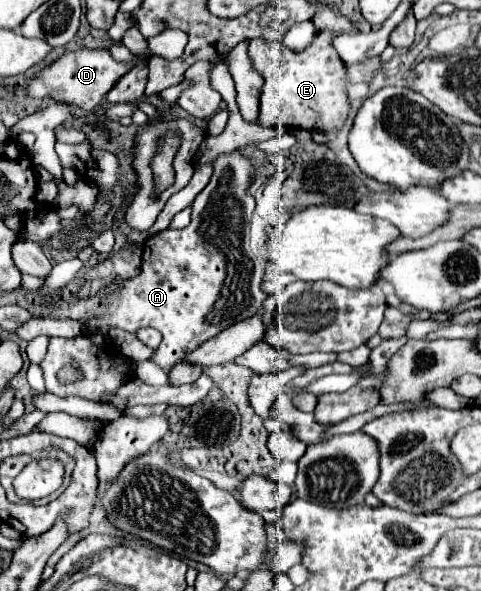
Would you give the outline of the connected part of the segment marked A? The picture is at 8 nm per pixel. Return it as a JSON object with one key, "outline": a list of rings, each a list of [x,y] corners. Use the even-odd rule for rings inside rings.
{"outline":[[[238,152],[218,156],[214,160],[214,174],[208,186],[194,200],[190,226],[182,230],[168,228],[164,232],[150,236],[142,248],[140,274],[130,278],[124,284],[122,294],[116,292],[110,298],[106,298],[102,296],[104,290],[100,290],[96,296],[90,296],[78,302],[66,302],[66,300],[48,302],[46,308],[48,308],[50,318],[78,320],[86,332],[96,332],[96,330],[106,332],[108,330],[106,326],[118,326],[128,332],[136,332],[148,326],[156,328],[162,332],[164,340],[154,354],[154,362],[160,364],[168,372],[174,364],[178,364],[186,356],[186,352],[198,348],[202,342],[216,336],[226,326],[232,326],[234,322],[242,322],[258,314],[266,294],[260,288],[262,276],[264,276],[264,264],[260,262],[258,256],[252,254],[252,248],[250,248],[250,218],[256,206],[254,196],[248,192],[252,184],[252,174],[254,174],[254,168],[246,156]]]}

